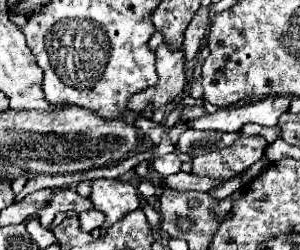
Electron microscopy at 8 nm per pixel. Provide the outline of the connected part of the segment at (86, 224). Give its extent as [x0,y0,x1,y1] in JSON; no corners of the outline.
[80,210,102,232]

